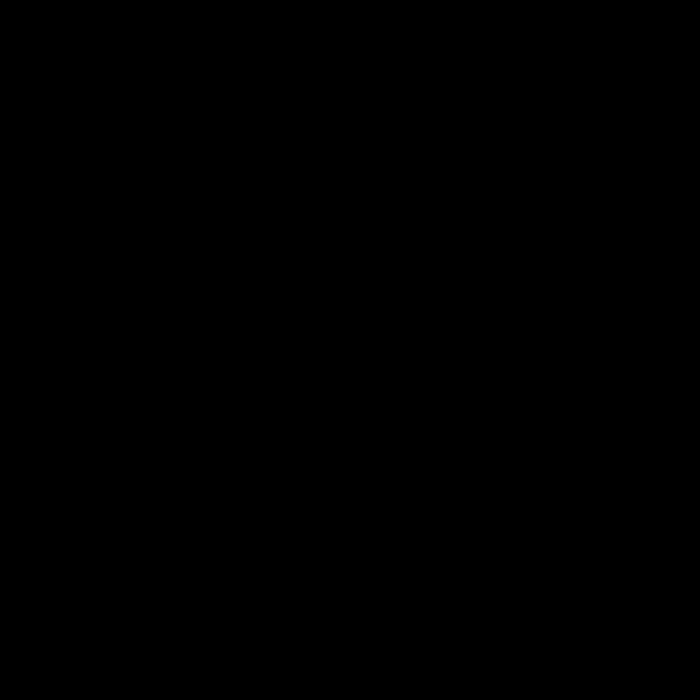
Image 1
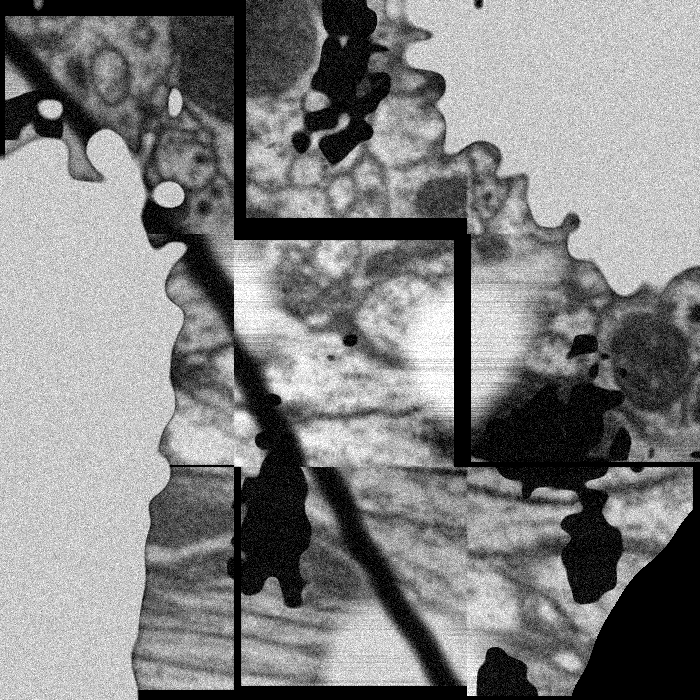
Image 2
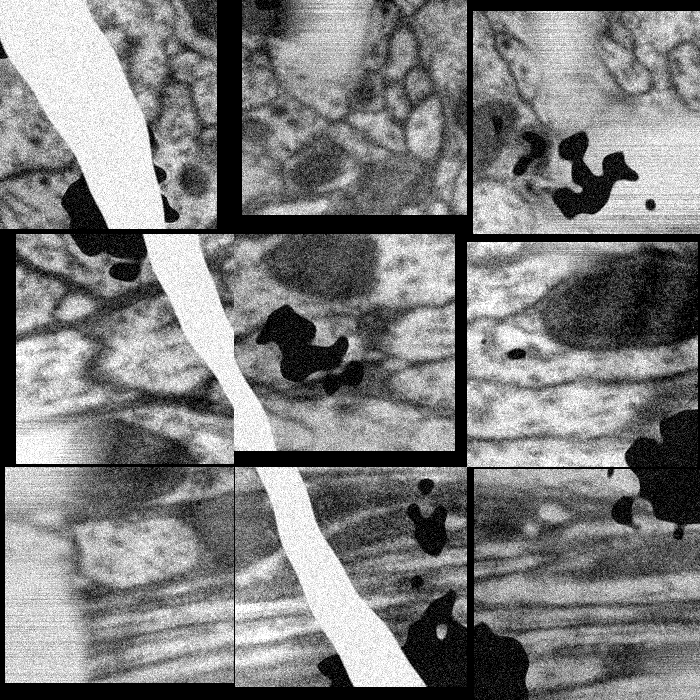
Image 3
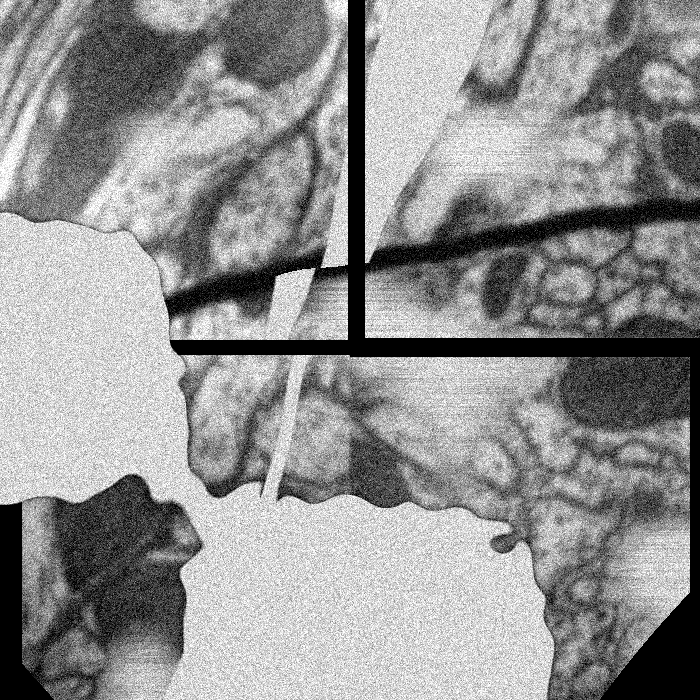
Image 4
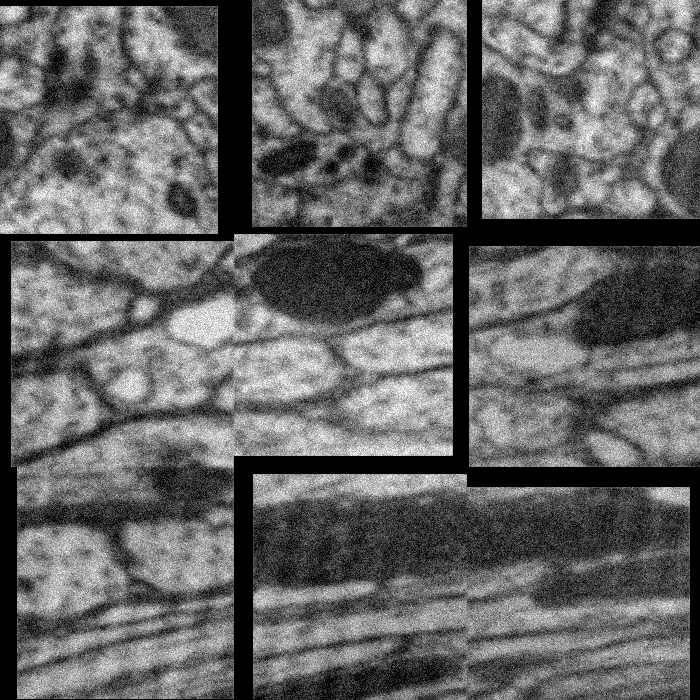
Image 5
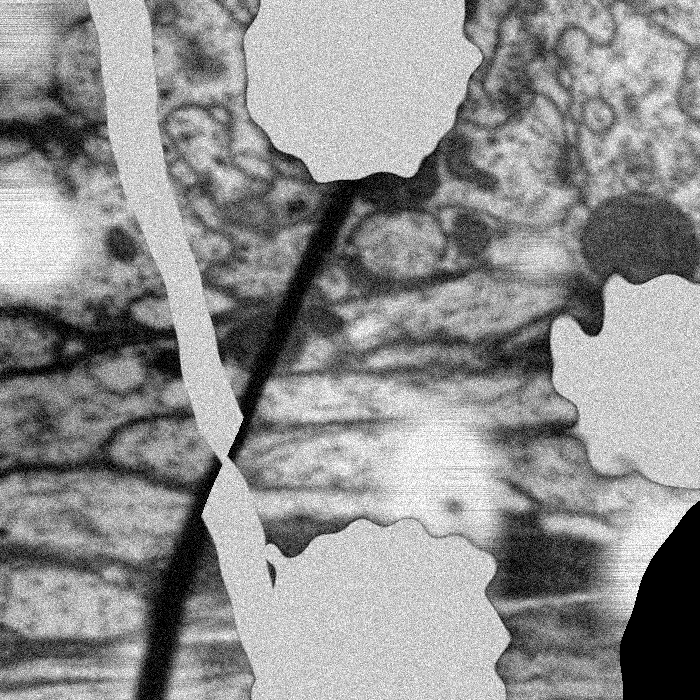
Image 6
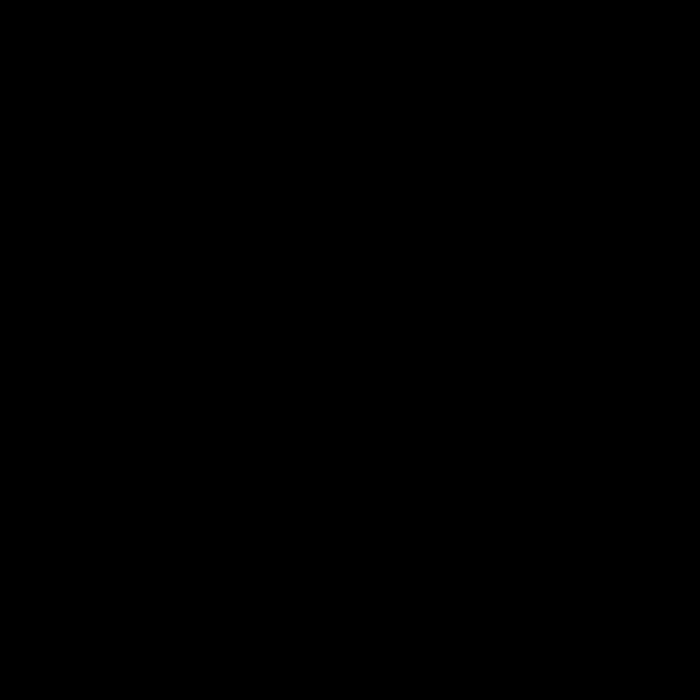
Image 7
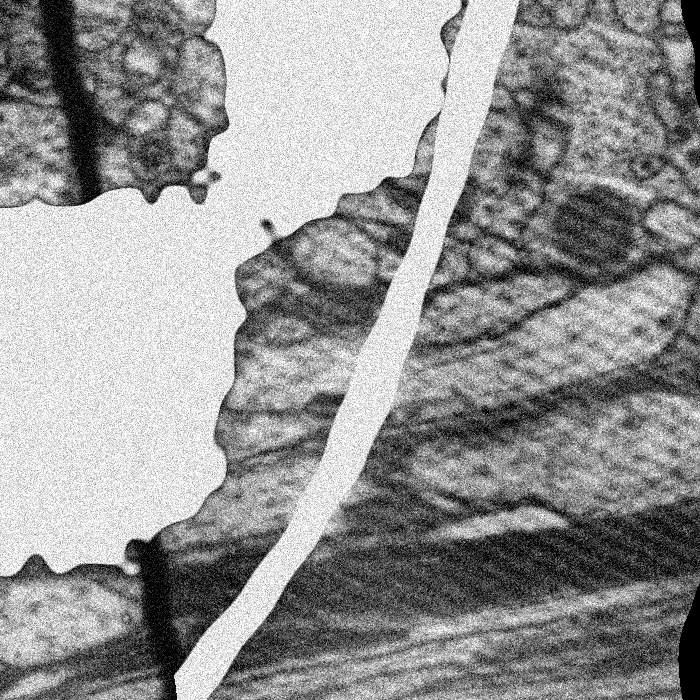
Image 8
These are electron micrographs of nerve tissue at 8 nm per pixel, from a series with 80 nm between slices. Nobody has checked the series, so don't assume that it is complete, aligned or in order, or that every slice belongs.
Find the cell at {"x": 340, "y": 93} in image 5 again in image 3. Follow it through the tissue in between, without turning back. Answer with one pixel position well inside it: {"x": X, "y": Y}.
{"x": 366, "y": 90}

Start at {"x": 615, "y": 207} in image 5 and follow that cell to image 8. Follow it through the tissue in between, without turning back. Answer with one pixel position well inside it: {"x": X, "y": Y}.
{"x": 493, "y": 257}

